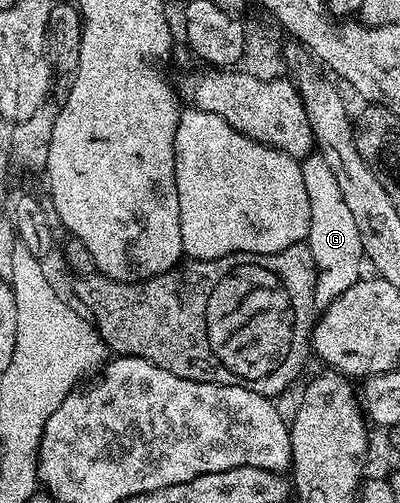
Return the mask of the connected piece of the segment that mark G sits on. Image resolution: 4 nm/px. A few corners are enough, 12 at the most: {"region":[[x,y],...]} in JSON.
{"region":[[324,156],[301,172],[323,310],[361,279],[358,226]]}

